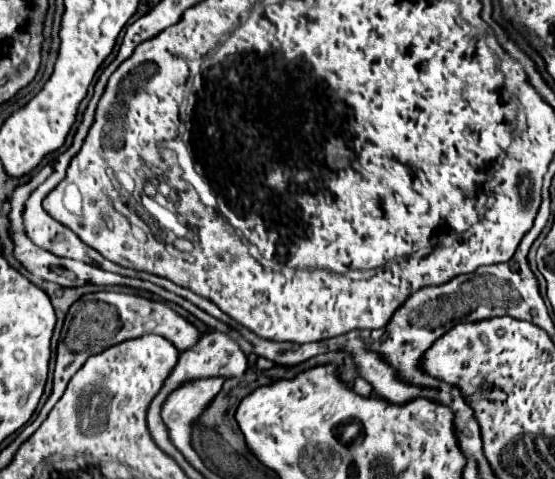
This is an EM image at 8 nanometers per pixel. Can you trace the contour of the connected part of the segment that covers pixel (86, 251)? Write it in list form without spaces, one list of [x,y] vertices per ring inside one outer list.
[[[85,118],[85,122],[79,126],[79,130],[77,130],[77,134],[75,134],[75,140],[73,140],[73,146],[69,148],[69,150],[65,150],[61,156],[57,156],[55,158],[55,170],[53,170],[53,176],[49,176],[49,180],[45,180],[45,184],[41,184],[41,188],[37,188],[37,192],[33,192],[33,196],[29,196],[29,200],[27,200],[27,208],[25,208],[25,228],[27,228],[27,236],[37,244],[37,246],[41,246],[41,248],[49,248],[49,252],[57,252],[57,256],[69,256],[69,258],[73,258],[73,260],[81,260],[81,262],[89,262],[89,264],[97,264],[99,268],[105,268],[105,270],[109,270],[109,272],[115,272],[115,274],[123,274],[123,276],[131,276],[131,278],[141,278],[141,280],[149,280],[149,282],[153,282],[153,284],[159,284],[159,286],[163,286],[165,290],[171,290],[171,292],[175,292],[175,294],[179,294],[179,296],[183,296],[183,298],[187,298],[189,302],[193,302],[193,304],[197,304],[201,310],[205,310],[207,314],[211,314],[211,316],[215,316],[215,318],[219,318],[219,320],[223,320],[223,322],[227,322],[229,326],[231,326],[231,316],[225,316],[225,312],[221,312],[221,308],[217,308],[217,304],[213,304],[211,300],[205,300],[203,296],[197,296],[195,292],[191,292],[191,290],[187,290],[187,288],[181,288],[181,286],[177,286],[177,284],[173,284],[171,280],[165,280],[165,278],[161,278],[161,276],[155,276],[155,274],[149,274],[149,272],[139,272],[139,270],[131,270],[131,268],[123,268],[123,266],[119,266],[119,264],[115,264],[115,262],[111,262],[111,260],[107,260],[107,258],[103,258],[99,252],[95,252],[91,246],[87,246],[75,232],[71,232],[67,226],[63,226],[61,222],[57,222],[57,220],[53,220],[47,212],[45,212],[45,208],[41,206],[41,202],[43,202],[43,198],[65,178],[65,170],[67,170],[67,166],[69,166],[69,162],[71,162],[71,158],[79,152],[79,148],[81,148],[81,142],[83,142],[83,136],[87,134],[87,130],[89,130],[89,126],[93,124],[93,118]]]

